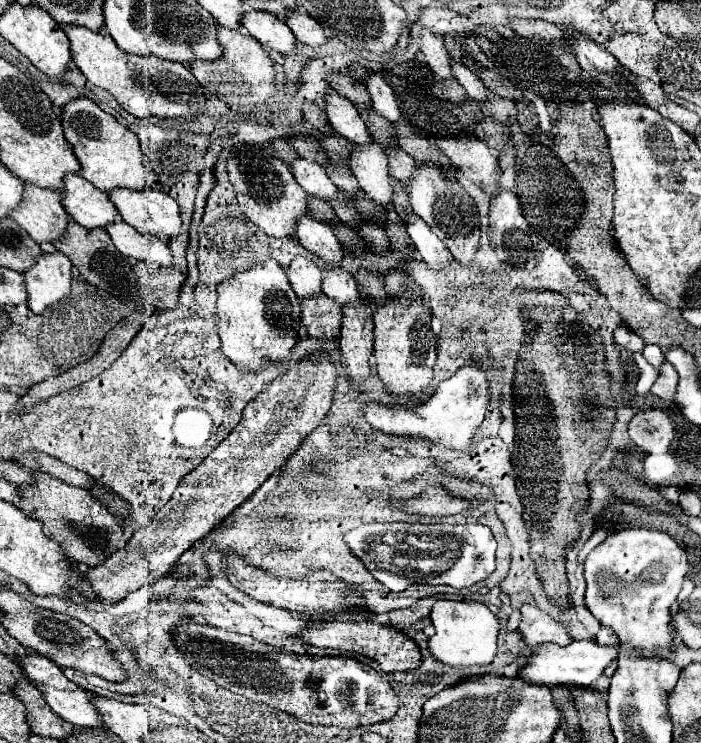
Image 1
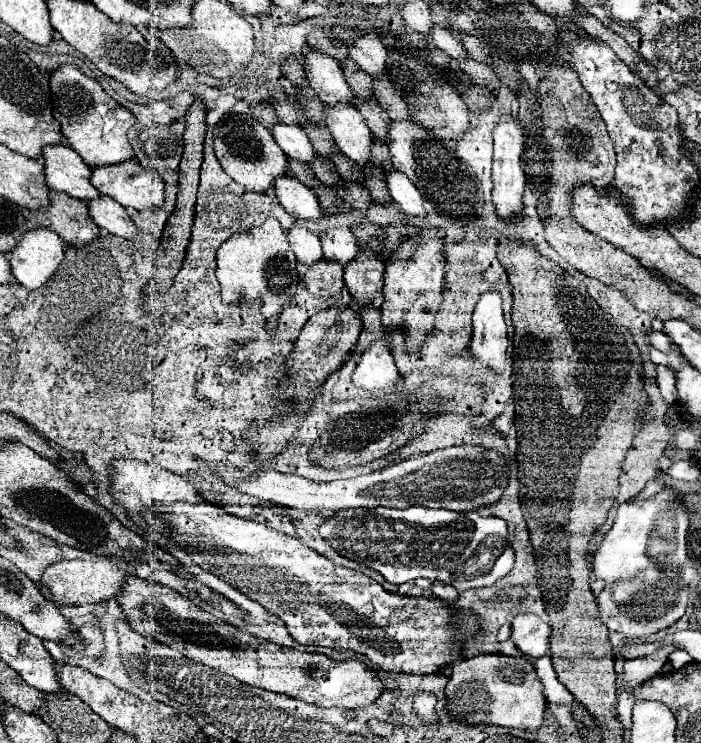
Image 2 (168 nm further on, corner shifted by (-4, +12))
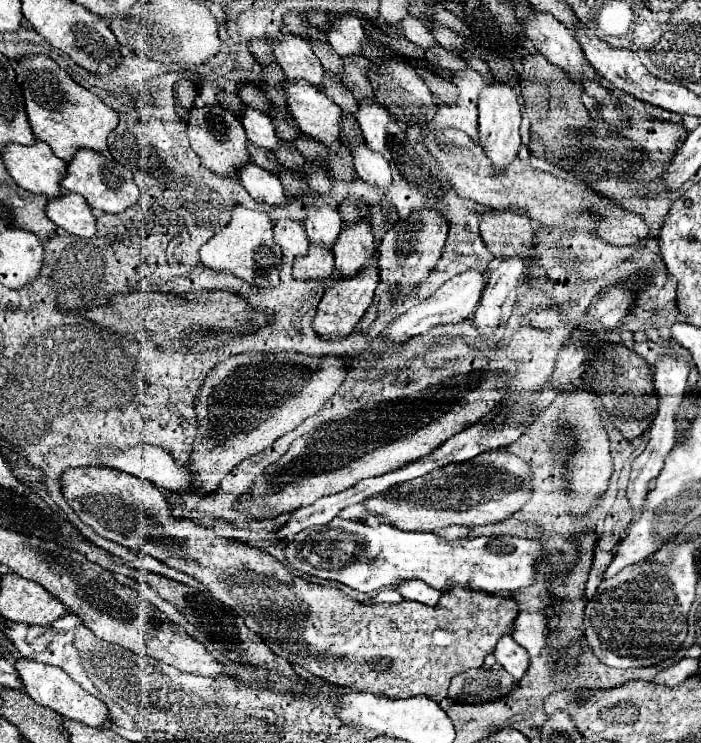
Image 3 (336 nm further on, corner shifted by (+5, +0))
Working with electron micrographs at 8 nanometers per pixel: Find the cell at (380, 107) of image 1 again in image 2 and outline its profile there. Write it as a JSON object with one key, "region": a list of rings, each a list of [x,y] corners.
{"region":[[[366,34],[366,36],[356,38],[348,46],[348,54],[366,74],[370,74],[374,78],[380,78],[384,74],[388,54],[376,34]]]}

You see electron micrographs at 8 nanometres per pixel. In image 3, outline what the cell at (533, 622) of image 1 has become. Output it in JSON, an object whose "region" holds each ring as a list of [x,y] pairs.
{"region":[[[509,634],[503,636],[495,648],[495,658],[497,662],[515,678],[515,682],[519,682],[523,678],[523,674],[529,668],[529,654],[525,648],[521,648]]]}

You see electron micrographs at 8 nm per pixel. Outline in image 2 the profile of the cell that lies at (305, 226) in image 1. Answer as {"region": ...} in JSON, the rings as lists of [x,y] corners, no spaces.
{"region":[[[284,174],[284,176],[276,178],[274,194],[276,194],[278,202],[282,204],[282,208],[296,218],[318,220],[318,218],[324,216],[314,192],[290,174]]]}

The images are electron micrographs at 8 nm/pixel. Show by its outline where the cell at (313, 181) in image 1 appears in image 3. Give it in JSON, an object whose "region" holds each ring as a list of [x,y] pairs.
{"region":[[[247,108],[241,124],[243,124],[245,132],[247,132],[249,142],[253,142],[255,146],[271,150],[271,152],[275,152],[281,146],[281,140],[279,140],[277,132],[275,132],[275,126],[273,126],[271,118],[261,114],[259,110]]]}

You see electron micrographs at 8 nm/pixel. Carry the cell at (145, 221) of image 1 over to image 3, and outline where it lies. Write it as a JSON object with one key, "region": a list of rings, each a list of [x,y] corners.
{"region":[[[87,148],[81,150],[79,154],[75,154],[75,160],[71,160],[71,164],[67,164],[67,176],[61,180],[61,186],[69,192],[81,194],[91,204],[93,210],[109,212],[109,214],[125,212],[133,204],[137,204],[141,198],[141,190],[139,190],[137,182],[133,180],[133,174],[127,168],[117,164],[111,154],[99,156],[97,152],[91,152]]]}

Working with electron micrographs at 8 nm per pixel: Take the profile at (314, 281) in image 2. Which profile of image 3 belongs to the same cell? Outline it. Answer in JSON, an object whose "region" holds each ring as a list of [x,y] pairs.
{"region":[[[309,246],[307,256],[293,262],[293,276],[301,282],[329,282],[333,272],[333,252]]]}

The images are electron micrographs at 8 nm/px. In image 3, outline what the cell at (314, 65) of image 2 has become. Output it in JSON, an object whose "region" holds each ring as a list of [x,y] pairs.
{"region":[[[281,32],[277,38],[273,38],[273,54],[289,82],[307,80],[311,86],[323,90],[325,72],[319,58],[313,54],[311,46],[305,40]]]}

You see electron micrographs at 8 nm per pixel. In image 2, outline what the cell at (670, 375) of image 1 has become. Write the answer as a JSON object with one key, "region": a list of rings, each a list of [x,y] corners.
{"region":[[[648,328],[646,330],[646,334],[648,334],[648,338],[650,338],[650,342],[652,342],[652,346],[654,348],[658,348],[658,350],[670,350],[670,340],[668,340],[668,336],[664,334],[664,332],[654,332],[652,328]]]}

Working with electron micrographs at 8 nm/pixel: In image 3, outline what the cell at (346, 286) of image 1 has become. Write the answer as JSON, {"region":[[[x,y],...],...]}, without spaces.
{"region":[[[323,206],[319,210],[311,210],[309,218],[305,220],[305,232],[311,244],[321,244],[325,250],[333,250],[339,234],[341,234],[341,220],[339,212]]]}

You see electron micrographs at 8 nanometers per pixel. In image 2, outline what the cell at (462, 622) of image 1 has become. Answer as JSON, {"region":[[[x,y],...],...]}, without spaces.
{"region":[[[434,580],[432,586],[430,586],[430,590],[432,590],[432,594],[434,594],[436,598],[442,598],[442,600],[448,602],[448,604],[454,604],[456,598],[458,598],[458,592],[456,592],[450,584],[444,584],[444,582],[440,582],[440,580]]]}

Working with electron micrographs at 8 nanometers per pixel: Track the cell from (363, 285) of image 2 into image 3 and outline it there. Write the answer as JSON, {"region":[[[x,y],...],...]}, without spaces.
{"region":[[[367,220],[353,226],[345,226],[333,250],[337,276],[339,278],[357,276],[367,268],[371,256],[375,254],[377,254],[377,248]]]}

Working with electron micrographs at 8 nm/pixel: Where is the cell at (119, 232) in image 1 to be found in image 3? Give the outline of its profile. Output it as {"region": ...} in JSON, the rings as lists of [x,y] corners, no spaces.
{"region":[[[63,194],[47,202],[47,216],[63,230],[81,236],[93,238],[97,234],[97,218],[79,194]]]}

